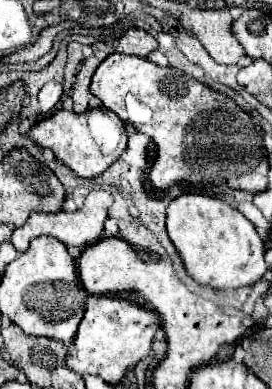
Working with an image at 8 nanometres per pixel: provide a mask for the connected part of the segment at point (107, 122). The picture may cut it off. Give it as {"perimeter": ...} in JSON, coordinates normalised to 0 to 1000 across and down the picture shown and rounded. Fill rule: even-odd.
{"perimeter":[[[353,278],[301,293],[213,283],[184,303],[162,303],[140,319],[125,319],[103,339],[103,355],[147,380],[184,380],[206,396],[206,406],[294,458],[353,458],[382,437],[397,437],[463,386],[471,365],[456,314],[397,278]]]}

